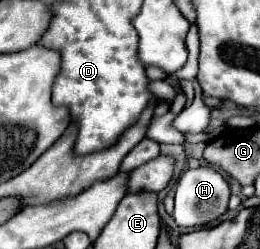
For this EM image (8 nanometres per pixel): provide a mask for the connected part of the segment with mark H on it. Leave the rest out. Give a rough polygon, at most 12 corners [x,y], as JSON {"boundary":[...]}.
{"boundary":[[200,166],[180,176],[172,218],[204,226],[228,210],[226,178]]}

